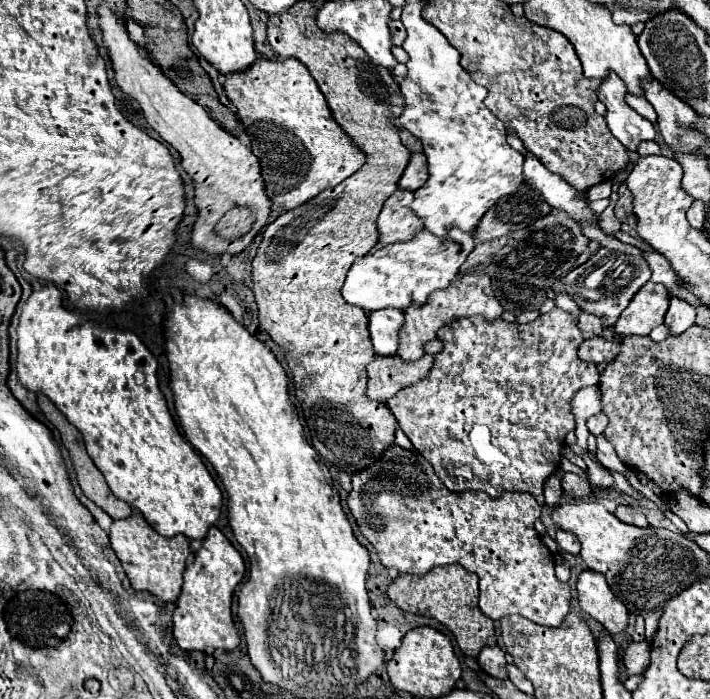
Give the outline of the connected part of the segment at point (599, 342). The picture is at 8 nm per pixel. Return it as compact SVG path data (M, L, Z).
M594 336L580 344L578 356L580 356L580 360L594 362L594 364L610 362L618 356L618 344L620 342L616 342L616 340L606 340L602 336Z

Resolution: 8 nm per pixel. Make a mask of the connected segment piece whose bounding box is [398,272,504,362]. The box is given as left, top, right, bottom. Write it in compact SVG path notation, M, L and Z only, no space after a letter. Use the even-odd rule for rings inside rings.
M470 272L470 274L460 274L458 278L452 280L452 284L446 290L438 290L432 292L426 300L424 306L410 306L404 312L404 326L402 326L402 336L400 336L400 348L398 348L398 356L404 362L414 362L418 358L422 358L424 346L430 340L438 338L438 330L444 326L450 326L454 320L460 318L470 318L470 316L482 316L488 322L494 322L502 316L504 308L500 306L500 302L494 298L492 286L490 286L490 276L488 274L478 274L478 272Z

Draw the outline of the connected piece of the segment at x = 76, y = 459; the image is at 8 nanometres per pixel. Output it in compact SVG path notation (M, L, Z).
M38 394L38 406L40 406L40 410L44 412L44 416L58 428L58 432L60 432L60 436L62 436L62 444L66 446L66 450L68 450L68 454L70 454L70 460L72 460L72 464L74 464L74 470L76 470L76 478L78 478L78 484L80 484L80 488L82 488L82 492L86 494L86 498L90 498L96 506L100 506L108 516L112 516L114 520L122 520L122 518L128 518L130 514L132 514L132 508L126 504L126 502L122 502L122 500L116 500L114 496L112 496L112 492L110 492L110 488L108 488L108 484L106 484L106 480L104 480L104 476L102 476L102 472L94 466L94 462L90 460L90 456L88 456L88 452L86 452L86 448L84 448L84 440L82 440L82 436L80 436L80 432L66 420L66 416L44 396L44 394Z

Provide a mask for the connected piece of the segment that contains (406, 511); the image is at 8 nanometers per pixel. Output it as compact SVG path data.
M392 444L370 468L352 474L348 510L356 518L360 532L376 548L380 562L386 568L396 568L398 572L408 574L426 574L434 566L462 564L466 570L478 574L480 610L494 622L502 616L520 614L542 626L558 626L568 614L570 586L568 582L560 582L554 574L554 556L534 530L534 522L540 518L540 504L526 492L508 492L500 498L486 496L484 492L456 494L438 480L432 464L426 462L422 454Z

